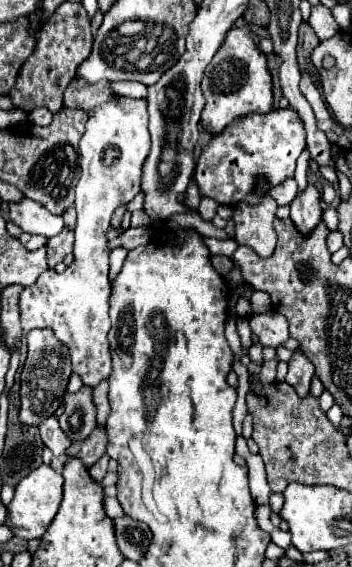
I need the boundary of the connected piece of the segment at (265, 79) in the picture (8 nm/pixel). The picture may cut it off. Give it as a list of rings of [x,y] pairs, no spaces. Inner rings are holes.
[[[231,28],[225,42],[205,70],[201,90],[207,104],[201,114],[201,124],[211,136],[221,134],[229,124],[245,118],[247,114],[265,114],[273,108],[271,74],[267,70],[265,54],[261,52],[259,42],[255,42],[253,38],[255,34],[247,28]]]

